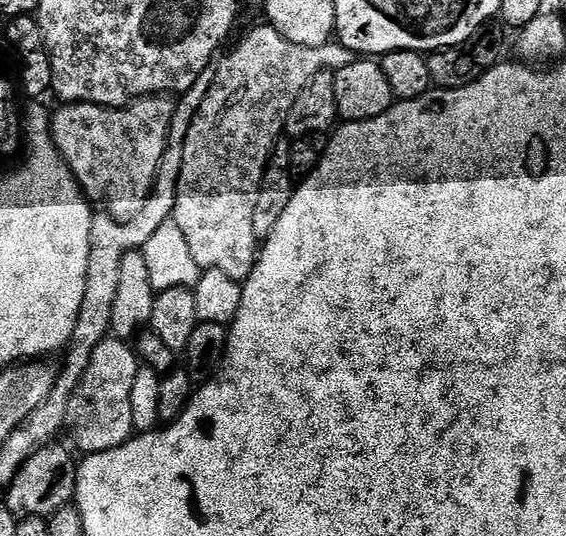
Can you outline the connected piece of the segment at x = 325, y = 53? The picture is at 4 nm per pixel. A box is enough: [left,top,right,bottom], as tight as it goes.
[171,23,354,283]

